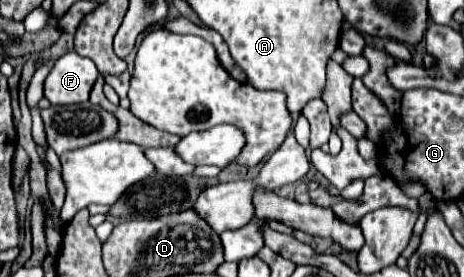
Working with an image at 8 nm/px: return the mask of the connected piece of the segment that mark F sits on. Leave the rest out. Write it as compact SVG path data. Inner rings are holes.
M75 51L65 53L45 79L45 99L51 105L83 103L89 99L97 75L97 67L89 57L81 57Z

